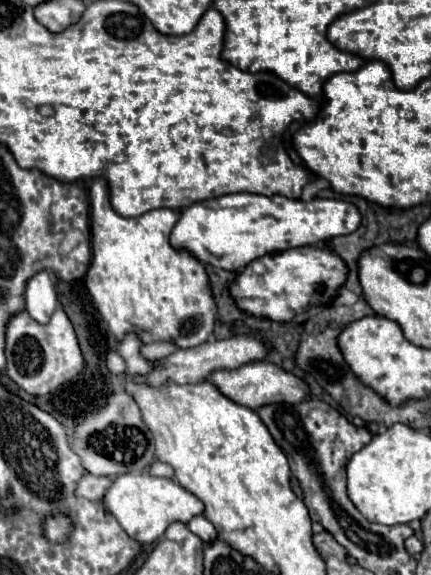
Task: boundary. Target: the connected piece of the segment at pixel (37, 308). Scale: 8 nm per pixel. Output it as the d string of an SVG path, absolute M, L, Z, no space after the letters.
M40 270L34 274L24 288L24 298L26 298L26 310L28 314L40 322L46 324L50 320L50 314L56 310L58 300L56 300L56 290L50 278L48 270Z

